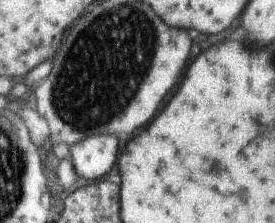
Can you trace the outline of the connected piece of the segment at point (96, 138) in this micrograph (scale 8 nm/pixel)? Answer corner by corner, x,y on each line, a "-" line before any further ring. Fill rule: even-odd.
105,134
88,135
69,147
68,152
70,153
71,165
79,177
79,182
85,179
93,181
98,177
103,177
113,167
115,159
117,159
117,139

